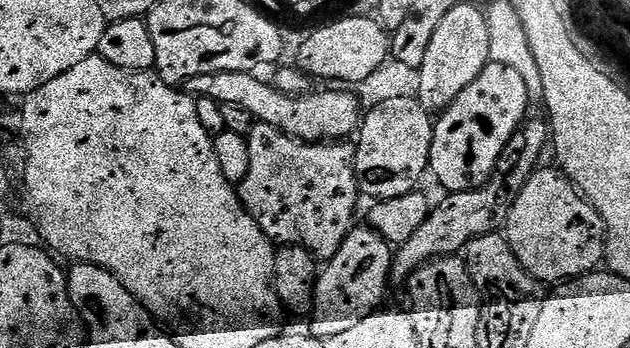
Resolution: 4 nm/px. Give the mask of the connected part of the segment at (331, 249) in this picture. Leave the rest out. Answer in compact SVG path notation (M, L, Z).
M262 123L255 124L246 138L249 143L249 175L238 182L237 192L247 208L247 214L276 246L305 247L320 262L330 261L333 255L337 255L341 243L351 234L356 224L355 208L361 202L355 174L354 144L298 141L277 127Z

